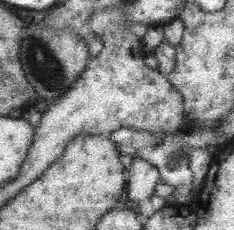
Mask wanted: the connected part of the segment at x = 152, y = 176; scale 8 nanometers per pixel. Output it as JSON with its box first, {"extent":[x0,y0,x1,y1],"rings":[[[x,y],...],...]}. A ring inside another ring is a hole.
{"extent":[127,156,161,203],"rings":[[[138,156],[132,157],[133,162],[127,171],[130,171],[127,195],[129,200],[138,203],[150,199],[156,191],[156,185],[161,182],[161,172],[152,163]]]}

